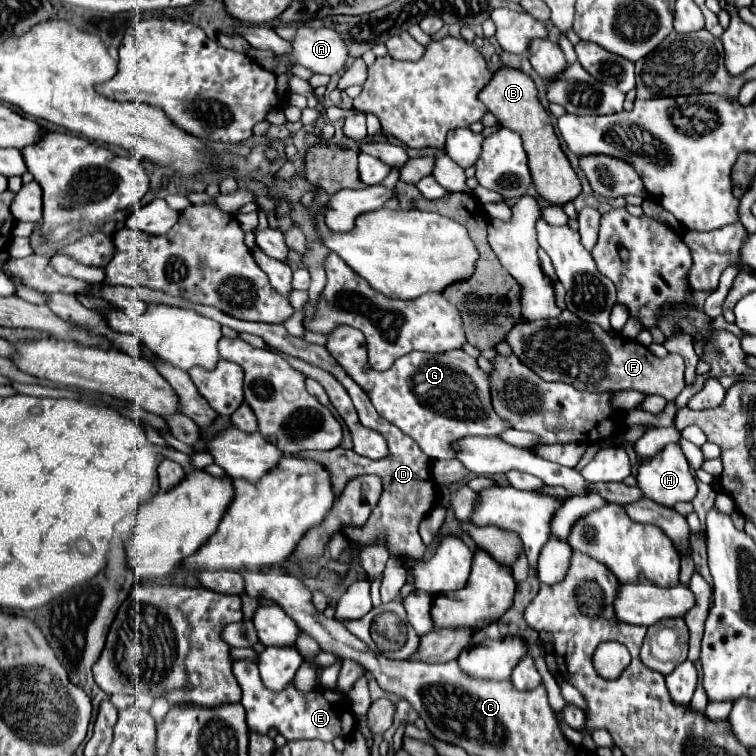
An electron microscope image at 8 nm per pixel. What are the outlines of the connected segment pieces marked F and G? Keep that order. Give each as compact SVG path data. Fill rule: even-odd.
M563 311L555 319L519 323L519 327L513 327L507 335L507 343L513 353L541 379L569 383L579 391L603 393L635 389L645 395L657 393L667 401L673 401L685 387L685 363L681 355L669 353L665 359L659 359L641 343L609 335L599 325L587 323L571 311Z
M339 325L327 335L327 351L367 395L371 393L371 403L377 413L415 439L431 459L455 459L451 447L463 437L497 437L511 429L511 423L499 419L491 407L487 373L461 349L443 355L415 351L403 355L387 371L371 371L371 367L367 367L365 335L359 329Z

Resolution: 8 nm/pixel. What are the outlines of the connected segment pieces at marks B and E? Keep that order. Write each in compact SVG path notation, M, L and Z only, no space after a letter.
M507 65L499 67L493 73L487 87L483 87L483 91L479 93L479 101L497 117L497 121L505 129L511 129L521 135L523 147L529 155L533 185L537 187L537 193L543 199L547 199L549 203L563 205L581 193L581 183L579 183L575 171L571 169L569 159L561 151L561 145L559 145L559 139L557 139L555 129L551 125L549 113L541 105L539 95L537 95L537 87L529 75L525 75L523 71L519 71L515 67L507 67Z
M241 659L235 661L233 673L243 689L243 707L247 709L247 725L251 731L267 733L275 727L287 741L295 739L319 739L333 741L335 737L349 737L355 729L355 715L351 711L349 699L345 693L333 689L313 689L309 693L299 693L293 685L275 693L263 687L257 665L253 661Z

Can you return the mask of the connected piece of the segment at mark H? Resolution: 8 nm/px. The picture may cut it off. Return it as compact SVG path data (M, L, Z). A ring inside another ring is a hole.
M669 443L657 455L641 461L641 465L637 469L637 485L641 487L641 491L645 493L647 499L653 499L655 503L665 505L665 507L673 507L679 501L693 501L693 497L697 493L689 463L677 443Z

